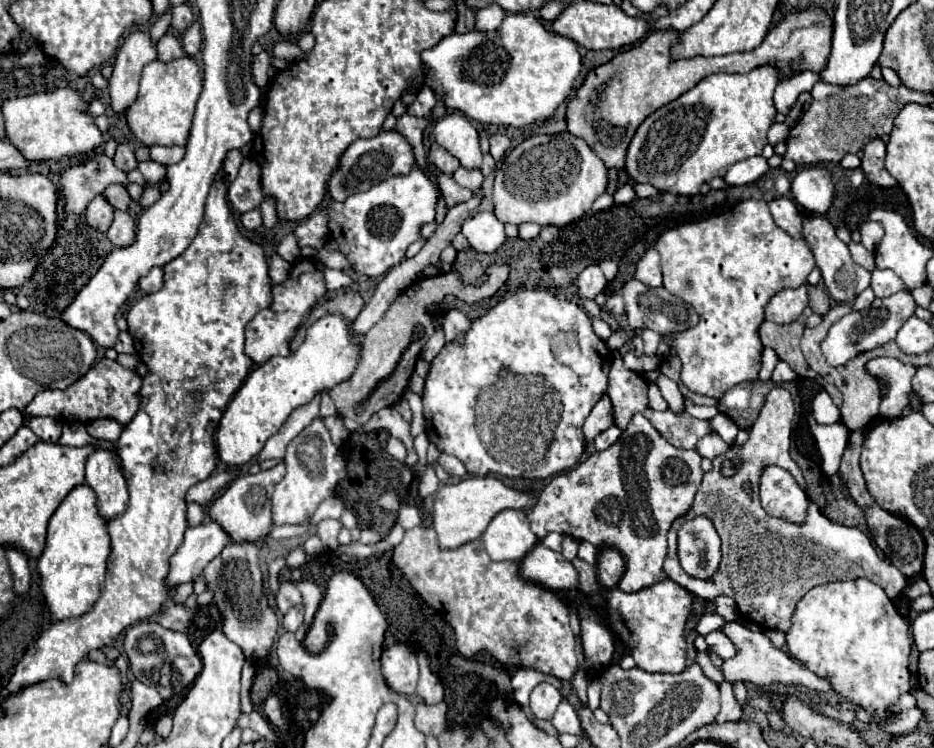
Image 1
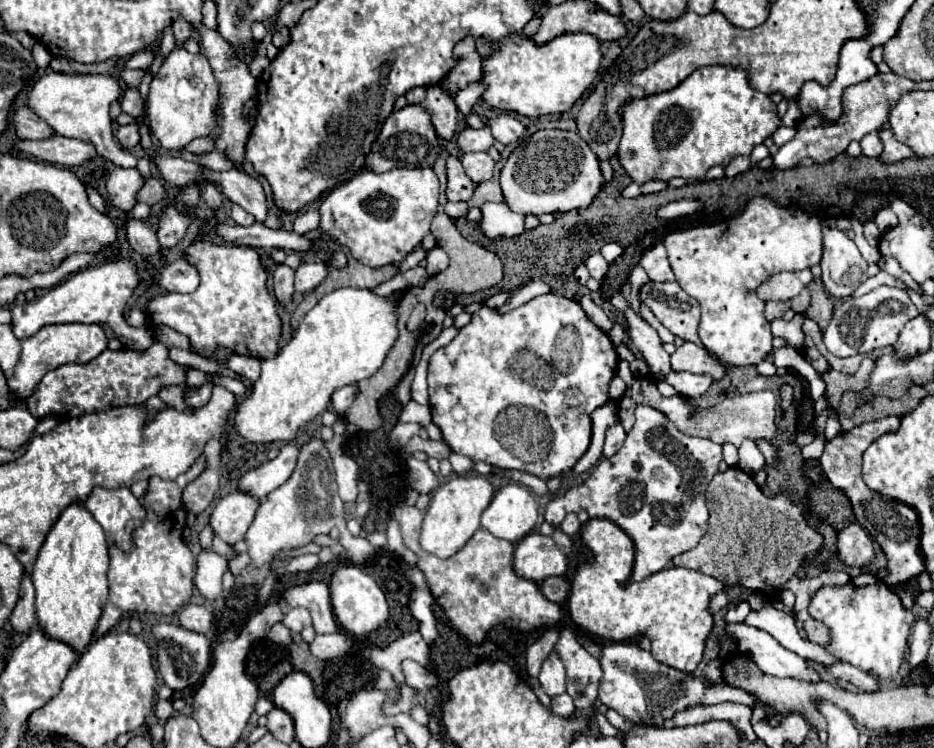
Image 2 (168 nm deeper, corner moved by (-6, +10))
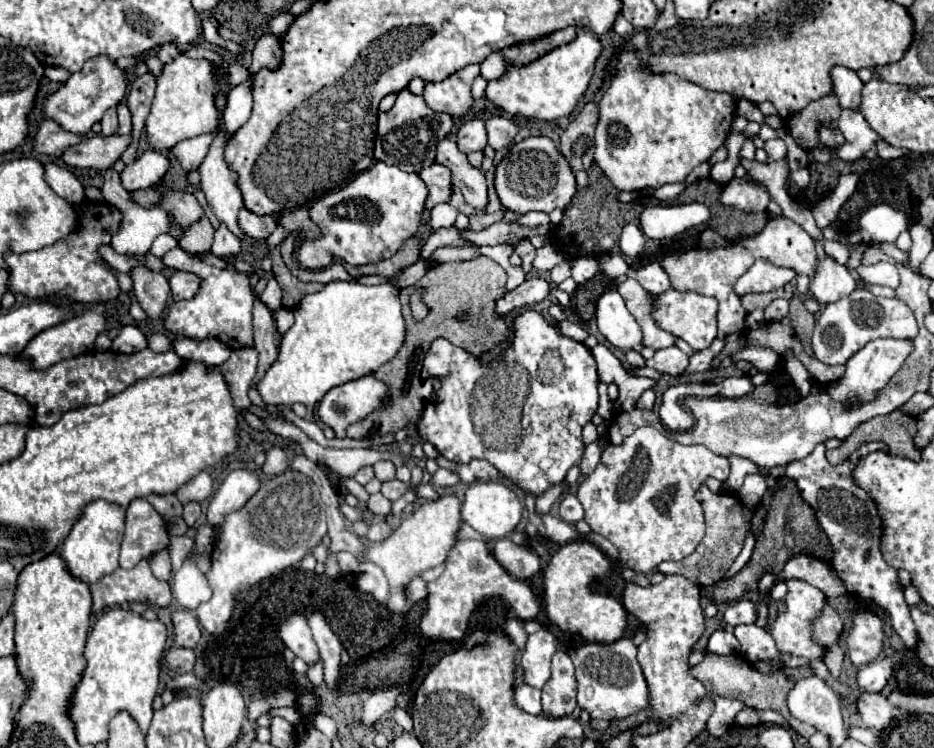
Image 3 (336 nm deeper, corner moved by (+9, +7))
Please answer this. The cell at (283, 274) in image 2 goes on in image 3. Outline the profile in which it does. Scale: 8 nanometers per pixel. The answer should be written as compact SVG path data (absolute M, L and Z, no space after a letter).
M256 300L254 304L254 348L260 354L258 360L258 370L254 376L254 386L264 378L264 372L272 366L272 362L278 356L278 348L274 344L274 316L272 312Z

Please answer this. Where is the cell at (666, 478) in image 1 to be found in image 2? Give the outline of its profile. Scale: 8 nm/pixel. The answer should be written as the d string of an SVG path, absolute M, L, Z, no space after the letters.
M637 405L637 421L627 433L623 447L613 457L601 457L591 473L563 495L551 497L545 507L545 521L559 525L569 513L587 511L589 517L601 517L617 523L635 545L633 581L671 565L675 555L693 549L707 531L705 489L719 471L721 445L689 437L657 409Z

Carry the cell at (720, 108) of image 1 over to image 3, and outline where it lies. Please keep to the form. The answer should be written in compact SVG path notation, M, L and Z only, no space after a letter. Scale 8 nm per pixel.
M630 42L616 46L604 70L608 88L598 102L596 164L618 190L642 190L646 186L684 182L686 176L724 144L734 118L730 94L710 92L698 84L680 80L672 72L656 74L642 66Z

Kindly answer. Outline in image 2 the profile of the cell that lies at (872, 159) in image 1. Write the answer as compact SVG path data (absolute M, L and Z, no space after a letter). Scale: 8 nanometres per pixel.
M881 129L879 131L879 137L883 141L883 153L879 157L883 163L895 163L895 161L901 161L901 159L909 159L913 155L913 151L907 145L899 143L893 137L891 129Z

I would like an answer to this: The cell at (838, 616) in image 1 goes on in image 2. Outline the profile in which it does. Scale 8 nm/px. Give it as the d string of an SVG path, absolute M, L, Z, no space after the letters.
M861 573L843 587L823 585L813 593L809 613L815 621L823 621L831 633L831 641L823 645L827 653L879 677L883 683L899 677L899 669L909 649L907 639L911 625L915 623L915 615L903 607L899 595L881 579L871 573Z

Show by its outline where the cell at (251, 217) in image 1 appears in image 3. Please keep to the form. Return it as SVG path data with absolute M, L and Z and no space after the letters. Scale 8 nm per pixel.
M220 226L214 234L214 244L210 248L210 254L212 256L218 256L218 258L238 258L240 252L242 252L242 242L226 228L226 226Z

